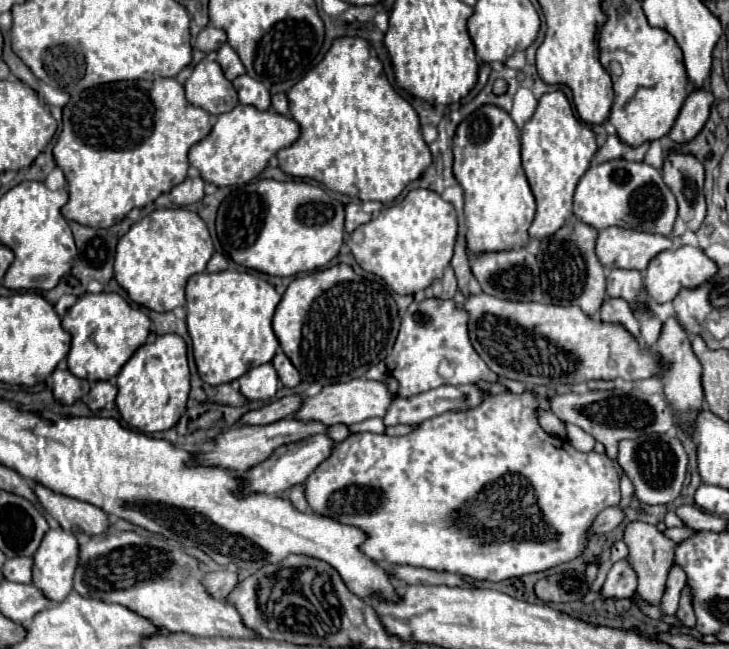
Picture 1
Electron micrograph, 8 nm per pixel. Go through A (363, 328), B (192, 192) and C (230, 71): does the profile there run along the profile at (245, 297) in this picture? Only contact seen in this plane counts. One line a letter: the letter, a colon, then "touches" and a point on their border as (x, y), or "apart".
A: touches (272, 326)
B: apart
C: apart

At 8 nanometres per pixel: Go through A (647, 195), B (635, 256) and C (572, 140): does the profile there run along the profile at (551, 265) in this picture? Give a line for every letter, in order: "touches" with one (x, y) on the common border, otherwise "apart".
A: touches (587, 224)
B: touches (595, 253)
C: touches (555, 231)

